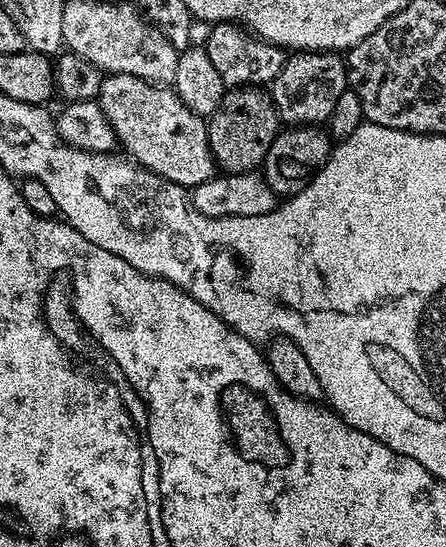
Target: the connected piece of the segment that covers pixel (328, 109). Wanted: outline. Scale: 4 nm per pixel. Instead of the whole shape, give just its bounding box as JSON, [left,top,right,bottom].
[269,52,347,126]

